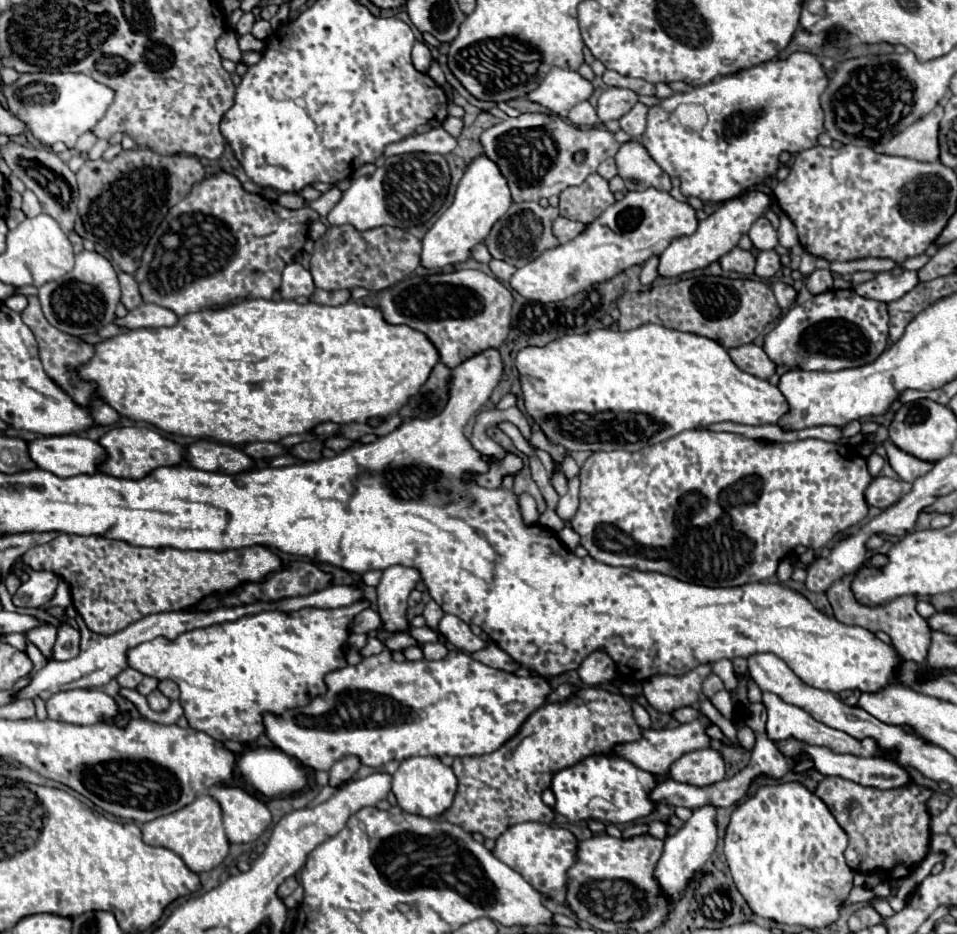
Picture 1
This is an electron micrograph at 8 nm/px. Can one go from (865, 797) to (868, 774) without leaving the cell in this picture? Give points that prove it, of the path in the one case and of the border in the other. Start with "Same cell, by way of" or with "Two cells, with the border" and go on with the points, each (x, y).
Two cells, with the border (826, 777), (840, 776), (841, 778), (861, 784), (861, 786), (878, 788), (879, 790), (904, 788), (913, 783)

